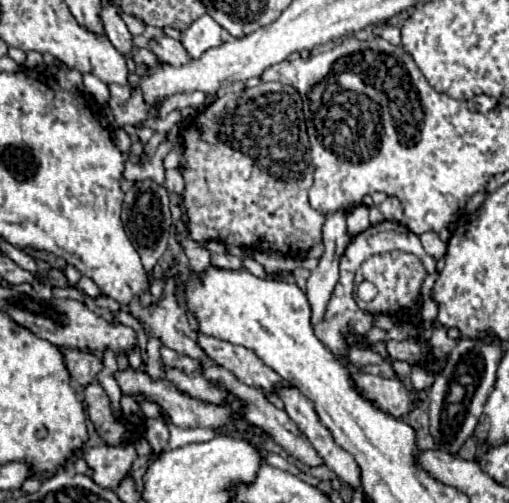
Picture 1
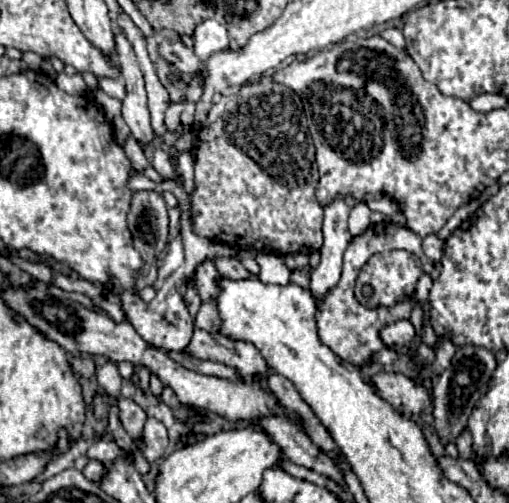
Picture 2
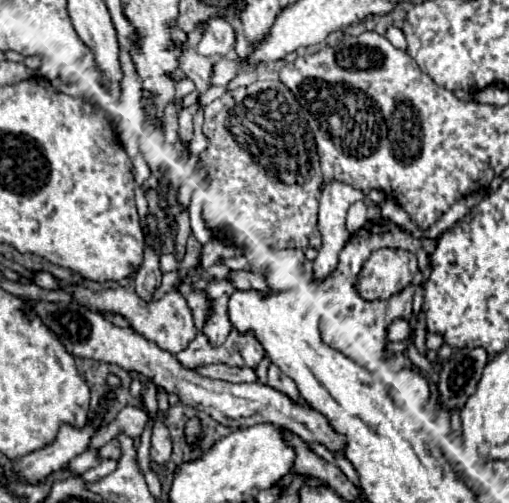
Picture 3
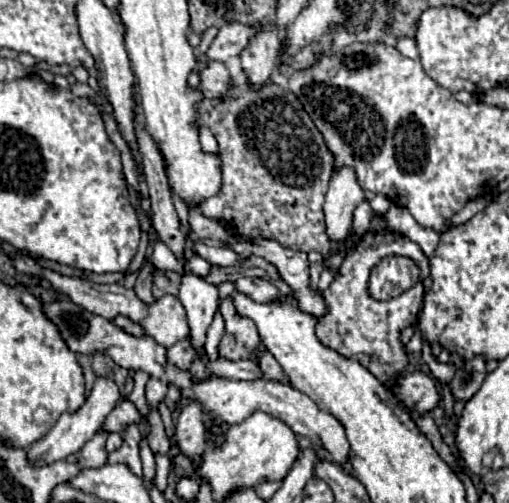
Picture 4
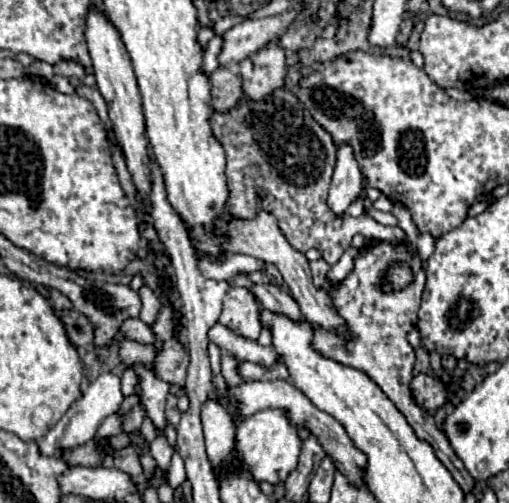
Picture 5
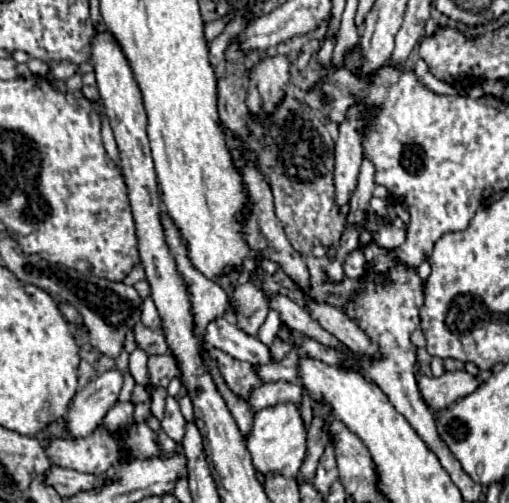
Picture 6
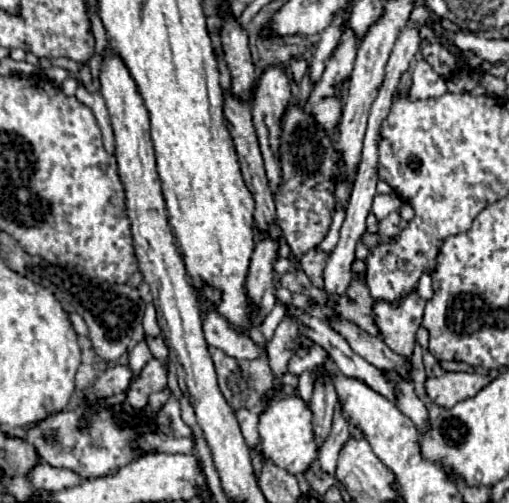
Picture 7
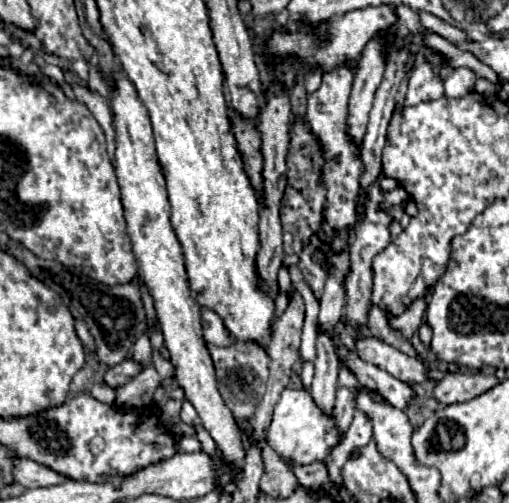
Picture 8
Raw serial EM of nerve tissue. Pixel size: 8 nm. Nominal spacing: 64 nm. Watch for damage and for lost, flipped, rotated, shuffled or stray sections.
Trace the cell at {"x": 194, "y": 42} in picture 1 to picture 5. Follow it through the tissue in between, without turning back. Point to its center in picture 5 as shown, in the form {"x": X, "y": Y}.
{"x": 240, "y": 41}

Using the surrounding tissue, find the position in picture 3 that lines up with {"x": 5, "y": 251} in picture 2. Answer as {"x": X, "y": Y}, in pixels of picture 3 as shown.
{"x": 9, "y": 255}

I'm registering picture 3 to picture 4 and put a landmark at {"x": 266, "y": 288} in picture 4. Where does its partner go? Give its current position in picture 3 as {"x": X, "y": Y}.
{"x": 270, "y": 292}

